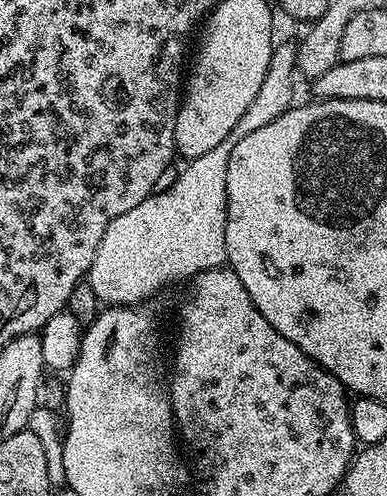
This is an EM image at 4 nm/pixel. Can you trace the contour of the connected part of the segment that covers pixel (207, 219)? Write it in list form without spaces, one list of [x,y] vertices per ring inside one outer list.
[[[296,40],[276,42],[272,46],[269,69],[257,95],[225,140],[209,153],[201,153],[201,157],[190,160],[187,168],[167,188],[164,186],[156,190],[148,199],[141,201],[141,205],[129,209],[129,213],[121,213],[121,217],[113,217],[113,221],[109,221],[109,229],[105,229],[105,237],[101,237],[93,265],[85,276],[85,281],[93,285],[100,304],[143,305],[162,287],[178,279],[190,280],[202,271],[217,269],[227,263],[225,173],[229,157],[242,138],[269,125],[294,104],[297,51]]]

